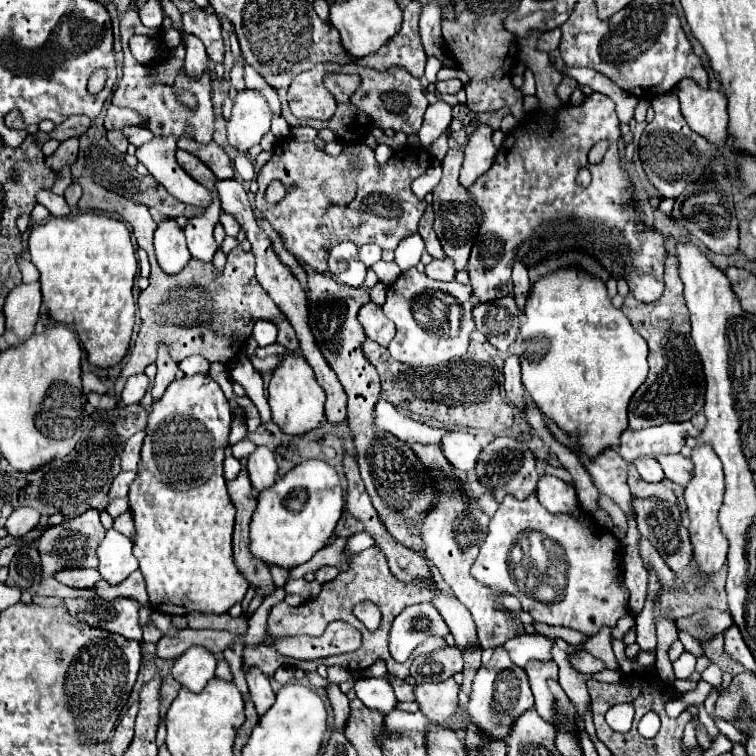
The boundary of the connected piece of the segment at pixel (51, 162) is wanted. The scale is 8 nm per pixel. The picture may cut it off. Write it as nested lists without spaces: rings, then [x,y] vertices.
[[[68,138],[58,146],[58,150],[52,156],[46,158],[46,162],[48,162],[48,168],[60,170],[66,164],[74,164],[76,156],[78,156],[78,138]]]

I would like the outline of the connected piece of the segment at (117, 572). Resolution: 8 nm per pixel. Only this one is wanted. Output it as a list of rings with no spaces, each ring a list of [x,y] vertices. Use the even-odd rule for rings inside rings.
[[[110,528],[104,540],[98,544],[98,572],[108,584],[120,584],[126,580],[136,568],[138,560],[132,554],[132,542],[124,534]]]

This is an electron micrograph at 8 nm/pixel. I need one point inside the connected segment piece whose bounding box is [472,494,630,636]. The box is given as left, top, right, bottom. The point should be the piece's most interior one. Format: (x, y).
(596, 596)

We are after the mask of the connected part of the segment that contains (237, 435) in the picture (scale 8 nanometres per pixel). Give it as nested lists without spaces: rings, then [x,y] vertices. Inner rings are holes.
[[[234,408],[234,424],[230,428],[230,438],[228,438],[228,446],[234,446],[236,442],[240,442],[246,436],[246,424],[244,424],[244,416],[240,414],[240,408]]]

